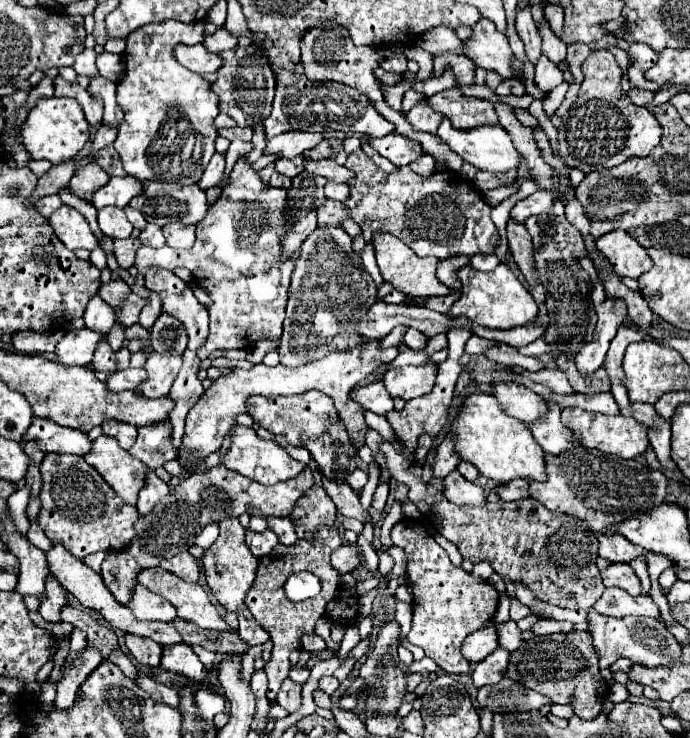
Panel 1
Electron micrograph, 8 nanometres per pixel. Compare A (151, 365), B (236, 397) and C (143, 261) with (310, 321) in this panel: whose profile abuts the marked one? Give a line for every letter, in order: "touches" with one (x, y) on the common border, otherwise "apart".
A: apart
B: touches (322, 356)
C: touches (288, 294)

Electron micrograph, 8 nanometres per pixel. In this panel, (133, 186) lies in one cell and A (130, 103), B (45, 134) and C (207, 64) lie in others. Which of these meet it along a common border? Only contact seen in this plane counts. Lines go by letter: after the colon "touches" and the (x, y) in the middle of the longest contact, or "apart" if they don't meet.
A: touches (135, 178)
B: apart
C: apart

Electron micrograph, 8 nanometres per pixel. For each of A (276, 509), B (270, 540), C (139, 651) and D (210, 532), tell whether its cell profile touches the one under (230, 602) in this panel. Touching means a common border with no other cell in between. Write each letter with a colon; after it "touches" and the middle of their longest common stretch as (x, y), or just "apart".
A: touches (228, 516)
B: touches (249, 547)
C: apart
D: touches (217, 536)

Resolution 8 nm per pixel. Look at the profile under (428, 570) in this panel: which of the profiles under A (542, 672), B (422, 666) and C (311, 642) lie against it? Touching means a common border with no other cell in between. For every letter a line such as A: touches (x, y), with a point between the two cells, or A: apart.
A: apart
B: touches (433, 660)
C: apart

